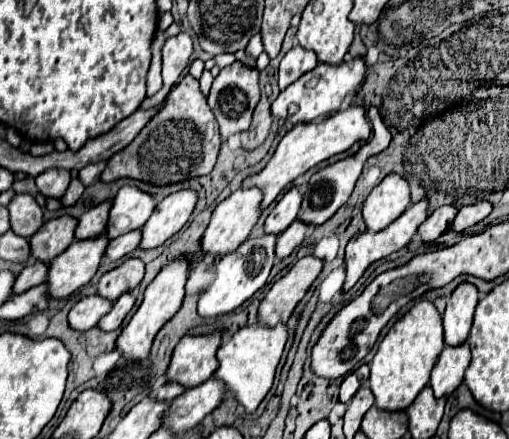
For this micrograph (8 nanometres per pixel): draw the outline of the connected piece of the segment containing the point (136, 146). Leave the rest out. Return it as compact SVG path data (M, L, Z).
M186 73L168 93L164 107L154 115L154 119L146 123L130 145L108 159L100 179L114 181L118 177L134 177L154 185L168 185L196 175L208 175L216 163L222 139L216 117L206 99L208 97L200 91L198 79Z

